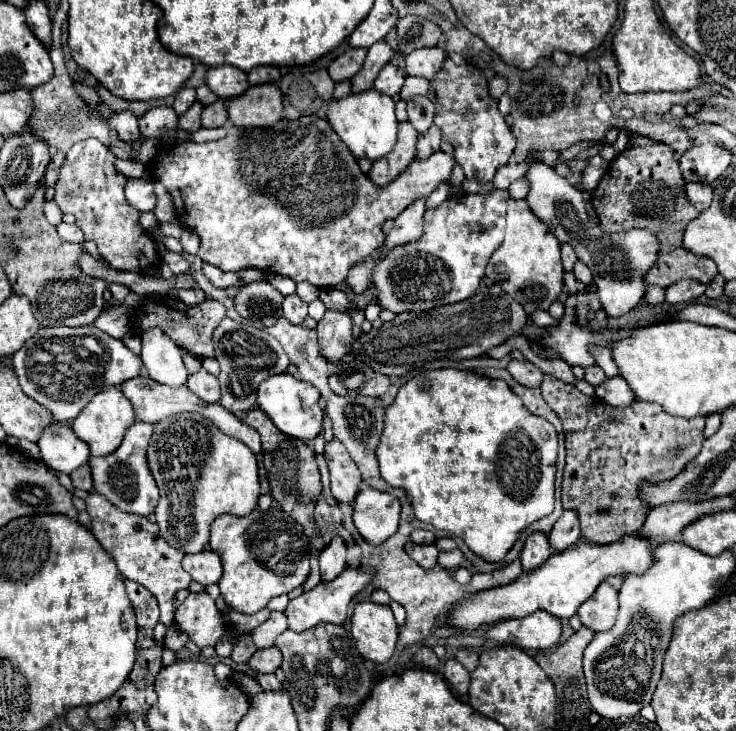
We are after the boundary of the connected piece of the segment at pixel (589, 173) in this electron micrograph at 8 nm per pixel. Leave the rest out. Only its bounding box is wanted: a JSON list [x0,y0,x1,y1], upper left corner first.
[580,168,604,192]

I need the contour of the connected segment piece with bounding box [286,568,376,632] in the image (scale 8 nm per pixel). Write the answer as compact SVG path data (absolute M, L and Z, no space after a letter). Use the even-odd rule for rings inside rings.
M346 568L338 578L330 580L330 582L320 582L316 586L316 590L304 592L302 596L290 600L286 614L288 614L288 628L296 630L296 632L304 632L308 628L314 628L322 622L330 622L330 624L344 624L346 616L348 616L348 604L350 600L362 592L368 582L374 578L376 570L374 568Z

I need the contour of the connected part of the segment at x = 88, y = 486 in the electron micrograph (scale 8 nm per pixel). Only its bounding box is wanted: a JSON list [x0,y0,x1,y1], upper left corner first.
[70,462,92,490]

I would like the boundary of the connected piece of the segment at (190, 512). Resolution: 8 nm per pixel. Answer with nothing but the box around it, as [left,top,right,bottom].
[146,414,260,552]

